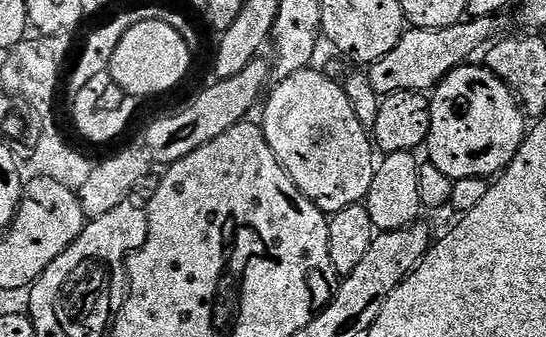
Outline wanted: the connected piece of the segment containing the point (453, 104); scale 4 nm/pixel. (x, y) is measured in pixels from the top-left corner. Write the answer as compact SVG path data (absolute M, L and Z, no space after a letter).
M464 65L453 69L430 92L431 124L425 144L426 158L445 177L464 179L498 176L517 157L529 120L523 113L514 91L498 79L487 66Z

